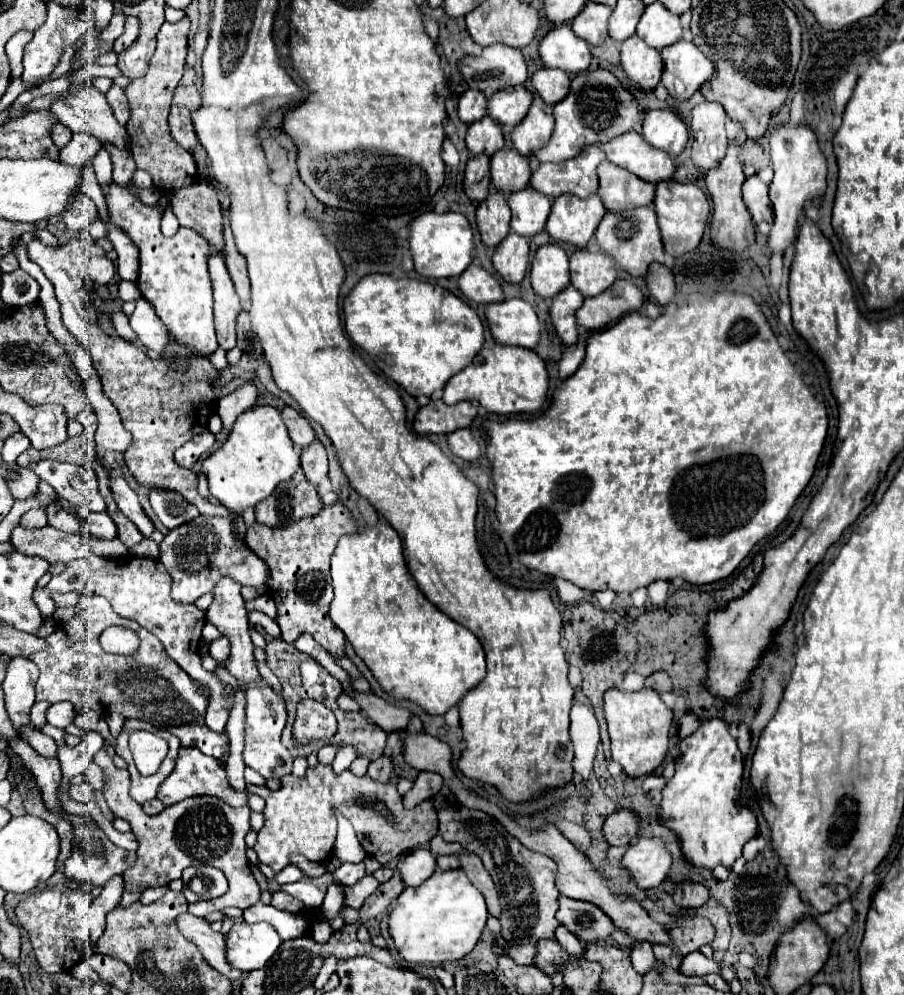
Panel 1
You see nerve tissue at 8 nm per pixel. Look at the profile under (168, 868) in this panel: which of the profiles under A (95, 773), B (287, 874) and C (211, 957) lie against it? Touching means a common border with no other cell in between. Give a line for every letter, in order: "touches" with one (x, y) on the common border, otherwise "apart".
A: touches (102, 772)
B: apart
C: touches (195, 915)

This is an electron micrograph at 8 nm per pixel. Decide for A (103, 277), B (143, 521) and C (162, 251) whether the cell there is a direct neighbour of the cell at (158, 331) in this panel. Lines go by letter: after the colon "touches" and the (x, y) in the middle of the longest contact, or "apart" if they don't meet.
A: apart
B: apart
C: touches (158, 320)

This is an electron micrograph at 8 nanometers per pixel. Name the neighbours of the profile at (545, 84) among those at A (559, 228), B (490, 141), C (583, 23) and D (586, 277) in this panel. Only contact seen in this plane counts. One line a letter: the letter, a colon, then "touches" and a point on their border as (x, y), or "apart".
A: apart
B: apart
C: apart
D: apart

